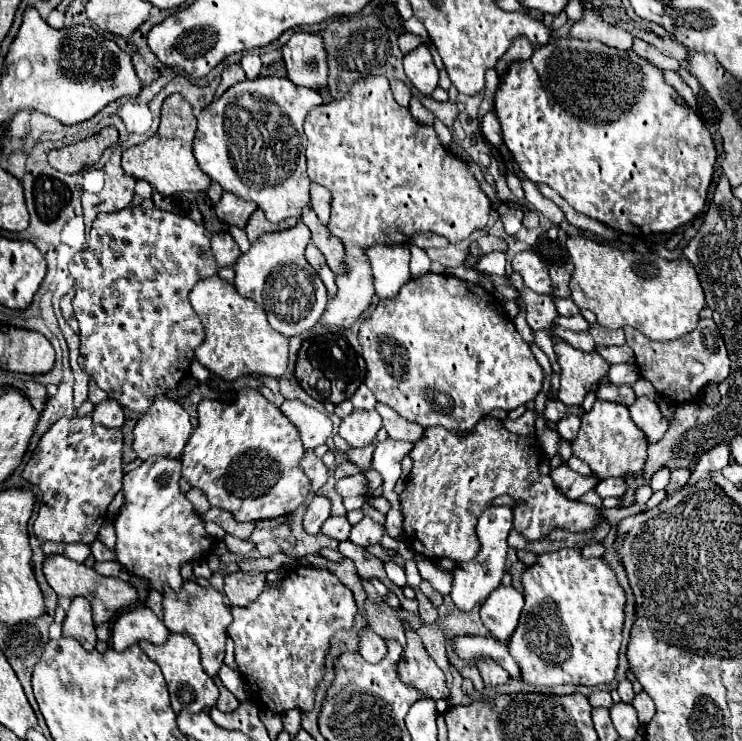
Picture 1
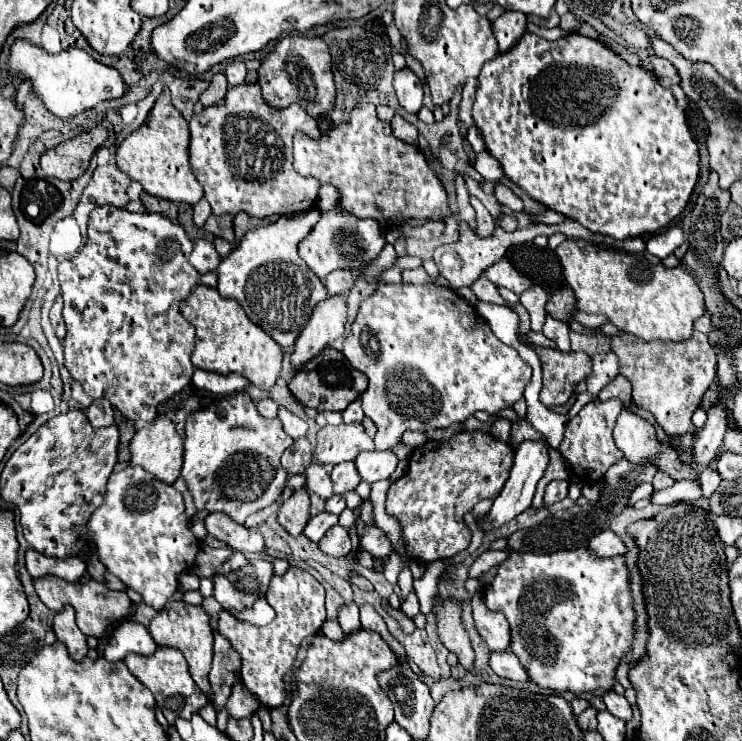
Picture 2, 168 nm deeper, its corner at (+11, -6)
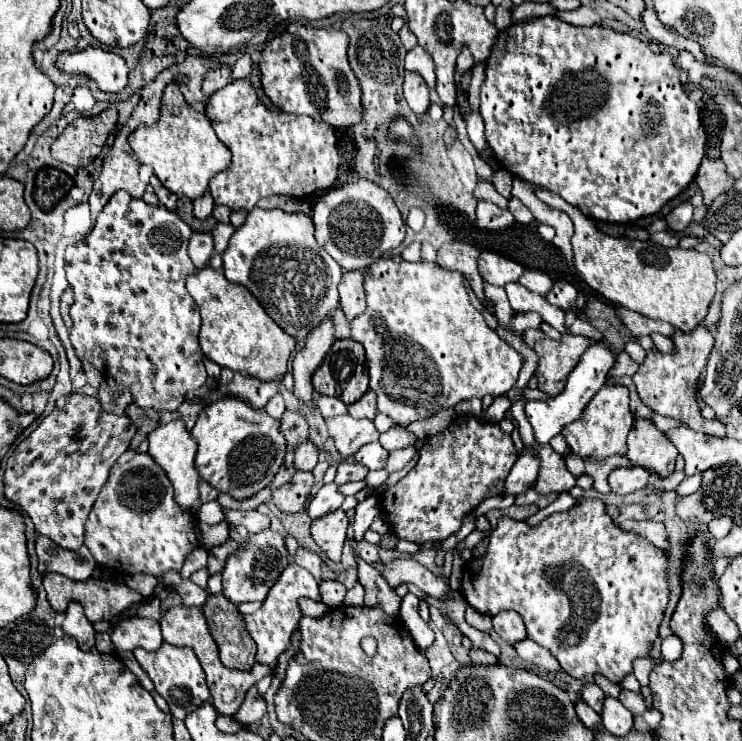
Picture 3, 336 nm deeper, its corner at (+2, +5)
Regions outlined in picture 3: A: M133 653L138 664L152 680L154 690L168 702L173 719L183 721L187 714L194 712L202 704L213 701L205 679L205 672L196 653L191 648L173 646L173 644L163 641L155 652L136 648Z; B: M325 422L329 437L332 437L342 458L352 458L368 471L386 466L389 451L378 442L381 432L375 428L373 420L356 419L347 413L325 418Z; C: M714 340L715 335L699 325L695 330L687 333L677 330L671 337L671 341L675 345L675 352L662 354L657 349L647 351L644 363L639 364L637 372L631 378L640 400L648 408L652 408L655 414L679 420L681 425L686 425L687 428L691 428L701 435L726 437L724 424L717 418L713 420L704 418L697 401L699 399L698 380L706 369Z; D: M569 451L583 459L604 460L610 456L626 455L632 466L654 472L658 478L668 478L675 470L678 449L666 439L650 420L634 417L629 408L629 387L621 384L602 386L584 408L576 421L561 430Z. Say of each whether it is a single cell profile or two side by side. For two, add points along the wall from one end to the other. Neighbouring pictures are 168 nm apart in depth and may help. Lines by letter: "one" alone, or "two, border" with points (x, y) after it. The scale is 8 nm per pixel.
A: one
B: two, border (377, 441), (365, 443), (352, 457)
C: one
D: two, border (635, 417), (626, 436), (625, 453)

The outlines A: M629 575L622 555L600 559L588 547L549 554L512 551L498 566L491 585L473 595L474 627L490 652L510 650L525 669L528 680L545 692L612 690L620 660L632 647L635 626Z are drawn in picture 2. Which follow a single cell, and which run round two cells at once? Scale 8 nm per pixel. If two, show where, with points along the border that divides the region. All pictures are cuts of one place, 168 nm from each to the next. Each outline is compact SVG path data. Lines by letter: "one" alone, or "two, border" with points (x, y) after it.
A: two, border (483, 591), (485, 603), (492, 610), (498, 610), (508, 623), (510, 635), (509, 648)

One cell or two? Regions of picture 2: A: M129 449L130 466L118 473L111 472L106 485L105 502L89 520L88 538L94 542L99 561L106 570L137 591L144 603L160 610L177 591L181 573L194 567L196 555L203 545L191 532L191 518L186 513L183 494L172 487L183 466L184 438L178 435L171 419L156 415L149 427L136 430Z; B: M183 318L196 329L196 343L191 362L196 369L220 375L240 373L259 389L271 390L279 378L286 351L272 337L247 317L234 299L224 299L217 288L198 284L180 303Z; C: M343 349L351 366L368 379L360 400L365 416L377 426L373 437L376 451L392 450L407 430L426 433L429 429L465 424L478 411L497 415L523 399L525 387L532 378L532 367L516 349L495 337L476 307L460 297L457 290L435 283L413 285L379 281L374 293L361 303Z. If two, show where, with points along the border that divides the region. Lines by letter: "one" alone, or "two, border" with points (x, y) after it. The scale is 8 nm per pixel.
A: two, border (130, 466), (140, 465), (160, 480), (171, 484)
B: one
C: one

